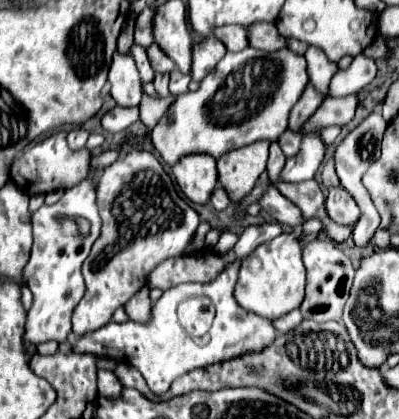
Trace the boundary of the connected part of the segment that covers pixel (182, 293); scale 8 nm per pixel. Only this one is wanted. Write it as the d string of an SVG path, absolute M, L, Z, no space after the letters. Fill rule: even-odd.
M237 258L235 262L227 264L215 280L211 280L207 284L191 282L191 284L179 284L179 286L165 290L163 296L153 304L153 318L149 324L137 324L131 320L123 322L123 324L109 322L101 330L79 336L79 340L75 342L75 352L93 354L93 356L99 356L99 352L101 352L101 356L109 356L111 360L135 366L147 380L147 386L157 396L161 396L169 390L171 382L175 378L183 376L185 372L191 372L195 368L203 368L203 366L209 366L209 364L215 364L215 362L221 362L227 358L239 358L239 354L263 350L263 346L269 346L275 340L275 328L273 328L271 320L259 318L259 316L243 310L235 302L233 288L237 282L239 268L241 268L241 260ZM193 294L205 294L207 298L211 298L215 302L215 308L217 308L215 328L211 328L205 338L191 338L179 326L179 320L175 316L177 304Z

